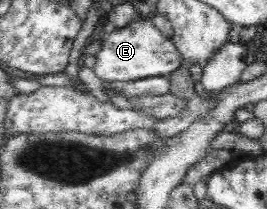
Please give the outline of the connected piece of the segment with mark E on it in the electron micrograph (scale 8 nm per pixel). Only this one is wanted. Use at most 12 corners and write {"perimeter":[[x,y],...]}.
{"perimeter":[[152,17],[97,40],[103,83],[167,77],[181,65]]}

